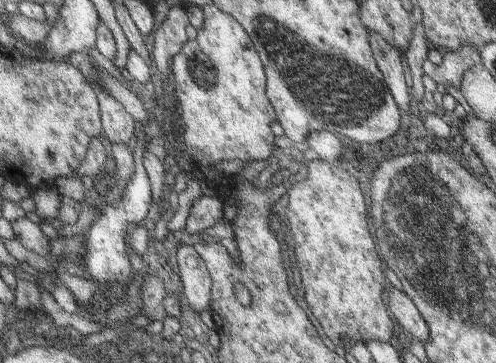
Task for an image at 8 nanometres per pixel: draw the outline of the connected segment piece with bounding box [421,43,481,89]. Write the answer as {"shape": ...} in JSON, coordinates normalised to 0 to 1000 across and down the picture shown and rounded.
{"shape":[[[929,121],[925,132],[903,140],[889,154],[885,176],[873,176],[869,165],[857,160],[849,171],[849,193],[879,234],[889,234],[897,245],[905,237],[925,242],[925,231],[938,193],[946,196],[964,168],[966,135],[950,127],[950,121]]]}

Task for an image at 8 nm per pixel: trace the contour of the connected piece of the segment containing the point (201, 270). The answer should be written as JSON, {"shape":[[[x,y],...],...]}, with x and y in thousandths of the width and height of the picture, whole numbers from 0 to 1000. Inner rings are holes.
{"shape":[[[361,669],[353,691],[353,716],[361,741],[371,821],[385,860],[417,854],[425,829],[425,766],[409,716],[401,711],[387,678]]]}

